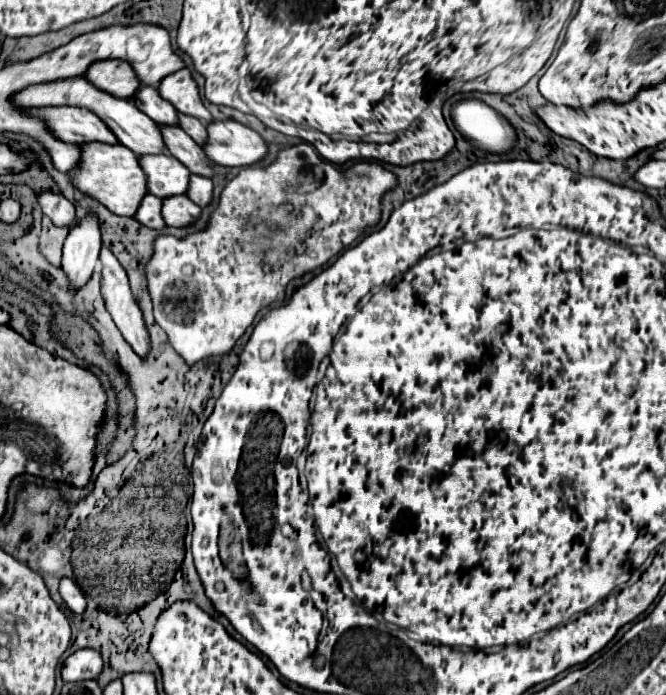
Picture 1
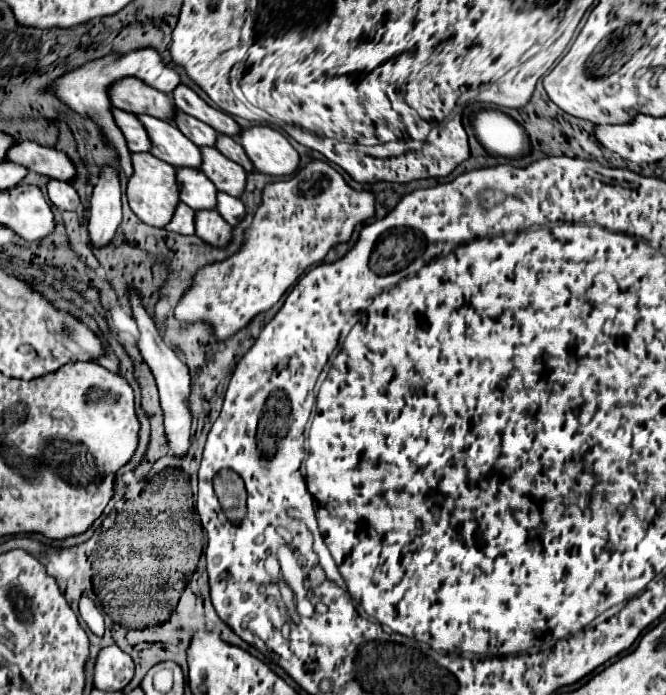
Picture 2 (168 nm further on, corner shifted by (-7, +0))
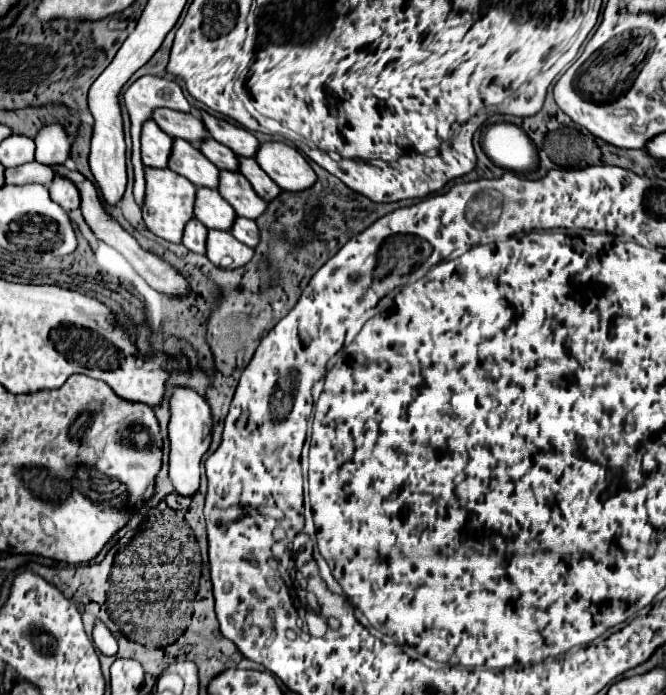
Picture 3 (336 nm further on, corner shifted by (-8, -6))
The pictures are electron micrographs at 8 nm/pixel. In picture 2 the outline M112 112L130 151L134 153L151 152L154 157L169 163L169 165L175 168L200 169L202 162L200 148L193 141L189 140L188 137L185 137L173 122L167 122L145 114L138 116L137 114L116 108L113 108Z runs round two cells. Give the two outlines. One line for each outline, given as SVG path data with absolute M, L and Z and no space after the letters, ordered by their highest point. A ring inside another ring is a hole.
M113 108L112 112L130 151L134 153L151 152L152 142L139 116L116 108Z
M150 115L139 116L152 142L151 153L157 159L175 168L200 169L201 150L185 137L173 122L167 122Z

